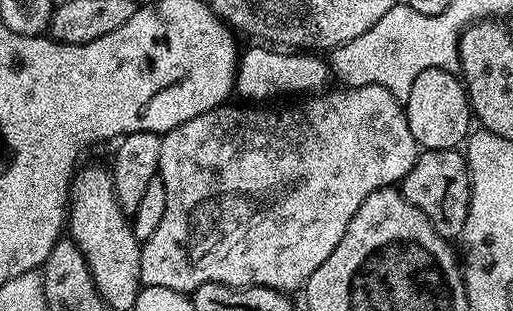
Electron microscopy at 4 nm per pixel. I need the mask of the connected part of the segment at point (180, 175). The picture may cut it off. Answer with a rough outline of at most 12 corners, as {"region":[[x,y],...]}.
{"region":[[381,85],[161,138],[143,287],[295,293],[420,153]]}

